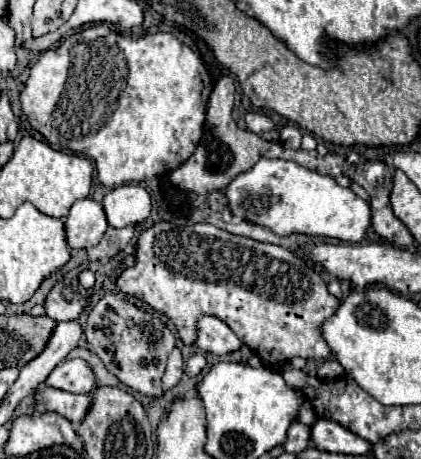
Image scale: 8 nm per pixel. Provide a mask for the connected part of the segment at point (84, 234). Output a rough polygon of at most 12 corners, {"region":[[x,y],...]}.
{"region":[[92,197],[72,205],[64,225],[70,247],[90,249],[108,221]]}

